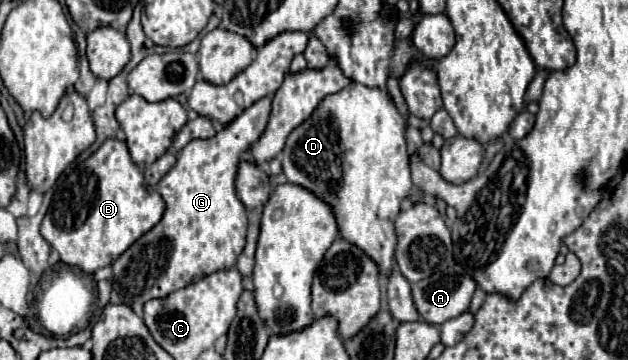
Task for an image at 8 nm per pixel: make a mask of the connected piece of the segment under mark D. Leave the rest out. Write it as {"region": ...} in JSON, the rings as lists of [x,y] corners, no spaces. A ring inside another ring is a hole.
{"region":[[[350,83],[342,91],[328,95],[308,121],[296,127],[286,141],[286,147],[280,155],[282,171],[292,185],[302,185],[310,189],[318,199],[330,205],[340,237],[358,245],[380,269],[380,277],[386,279],[396,269],[394,265],[394,221],[400,213],[402,201],[412,191],[410,175],[410,157],[406,153],[406,119],[398,113],[392,99],[384,89],[370,89],[360,83]]]}

